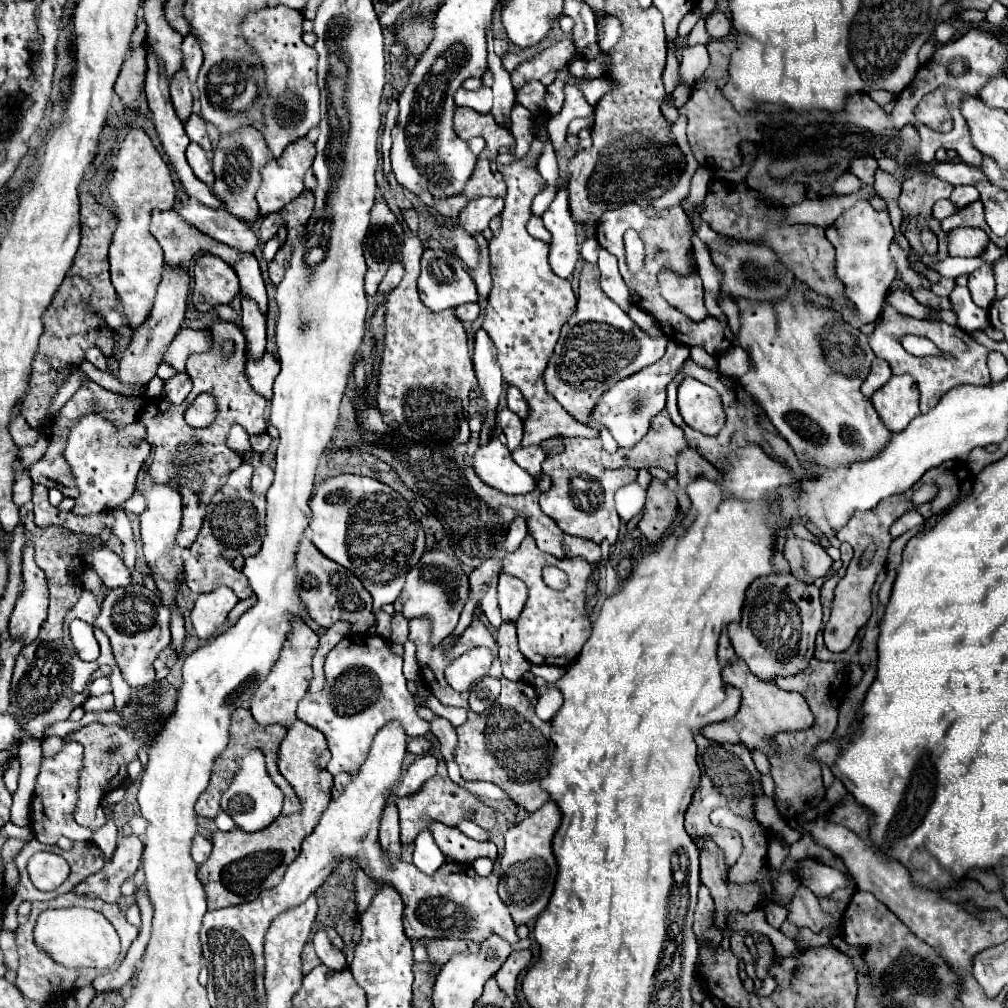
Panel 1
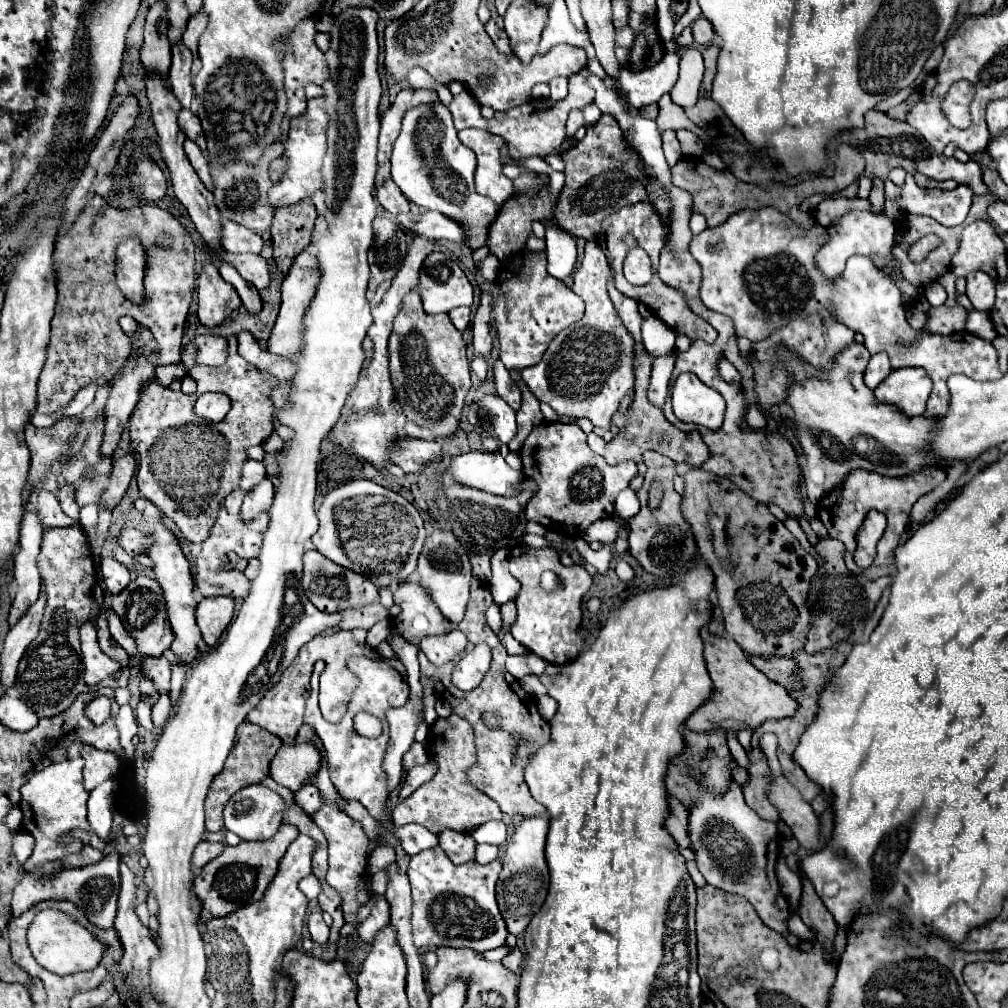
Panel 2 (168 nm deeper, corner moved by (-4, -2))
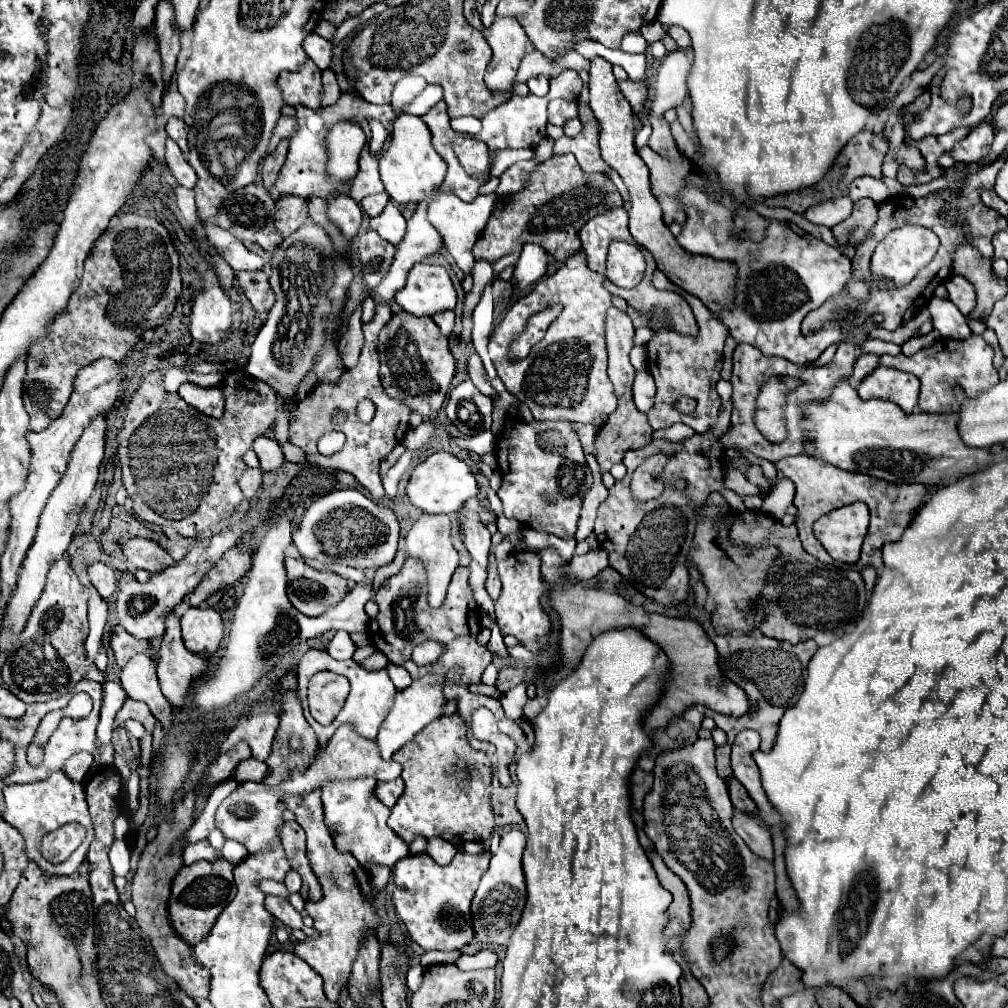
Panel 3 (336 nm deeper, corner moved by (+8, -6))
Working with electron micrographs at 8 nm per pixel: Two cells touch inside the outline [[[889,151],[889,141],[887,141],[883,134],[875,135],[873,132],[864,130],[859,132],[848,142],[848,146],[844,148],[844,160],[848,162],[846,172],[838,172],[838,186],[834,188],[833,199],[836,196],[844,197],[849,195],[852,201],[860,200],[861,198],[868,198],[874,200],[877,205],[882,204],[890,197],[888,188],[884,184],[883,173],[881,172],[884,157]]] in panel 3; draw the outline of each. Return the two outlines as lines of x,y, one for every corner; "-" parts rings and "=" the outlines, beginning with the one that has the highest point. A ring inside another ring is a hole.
865,129
856,134
844,148
844,160
848,162
848,168
845,168
846,172
838,172
838,186
834,188
836,192
832,198
847,195
849,186
855,178
872,176
872,178
882,179
882,164
888,151
889,141
882,133
875,135
=
872,176
855,178
851,186
849,186
848,195
849,198
852,198
852,201
868,198
874,200
877,205
882,204
882,202
890,197
884,181
882,179
872,178

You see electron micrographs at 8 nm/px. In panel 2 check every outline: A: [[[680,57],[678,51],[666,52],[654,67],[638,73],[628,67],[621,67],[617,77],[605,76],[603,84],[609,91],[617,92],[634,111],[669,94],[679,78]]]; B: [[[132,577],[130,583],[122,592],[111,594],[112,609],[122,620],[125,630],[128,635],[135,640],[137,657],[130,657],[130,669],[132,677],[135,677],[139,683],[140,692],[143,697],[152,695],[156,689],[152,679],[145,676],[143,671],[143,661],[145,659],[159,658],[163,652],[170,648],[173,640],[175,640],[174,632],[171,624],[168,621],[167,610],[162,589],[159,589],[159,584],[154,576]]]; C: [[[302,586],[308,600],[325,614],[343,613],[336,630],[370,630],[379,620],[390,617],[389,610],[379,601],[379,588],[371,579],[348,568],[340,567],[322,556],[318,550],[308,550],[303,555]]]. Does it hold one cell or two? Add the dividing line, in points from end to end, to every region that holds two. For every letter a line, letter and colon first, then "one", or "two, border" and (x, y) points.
A: one
B: one
C: two, border (378, 601), (375, 600), (361, 607), (350, 608), (343, 613)

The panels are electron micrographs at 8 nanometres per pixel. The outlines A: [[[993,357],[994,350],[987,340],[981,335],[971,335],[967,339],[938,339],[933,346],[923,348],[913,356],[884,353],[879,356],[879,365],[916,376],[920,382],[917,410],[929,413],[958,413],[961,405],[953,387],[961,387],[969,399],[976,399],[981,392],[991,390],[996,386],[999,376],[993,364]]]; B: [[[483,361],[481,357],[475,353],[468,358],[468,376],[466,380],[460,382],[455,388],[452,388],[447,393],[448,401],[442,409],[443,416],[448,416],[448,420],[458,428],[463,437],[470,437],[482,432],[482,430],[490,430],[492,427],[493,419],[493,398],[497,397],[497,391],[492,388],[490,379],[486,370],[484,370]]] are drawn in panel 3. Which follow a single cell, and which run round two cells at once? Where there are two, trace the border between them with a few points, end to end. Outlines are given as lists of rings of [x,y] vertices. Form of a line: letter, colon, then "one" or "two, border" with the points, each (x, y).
A: one
B: two, border (468, 379), (476, 388), (492, 399)

